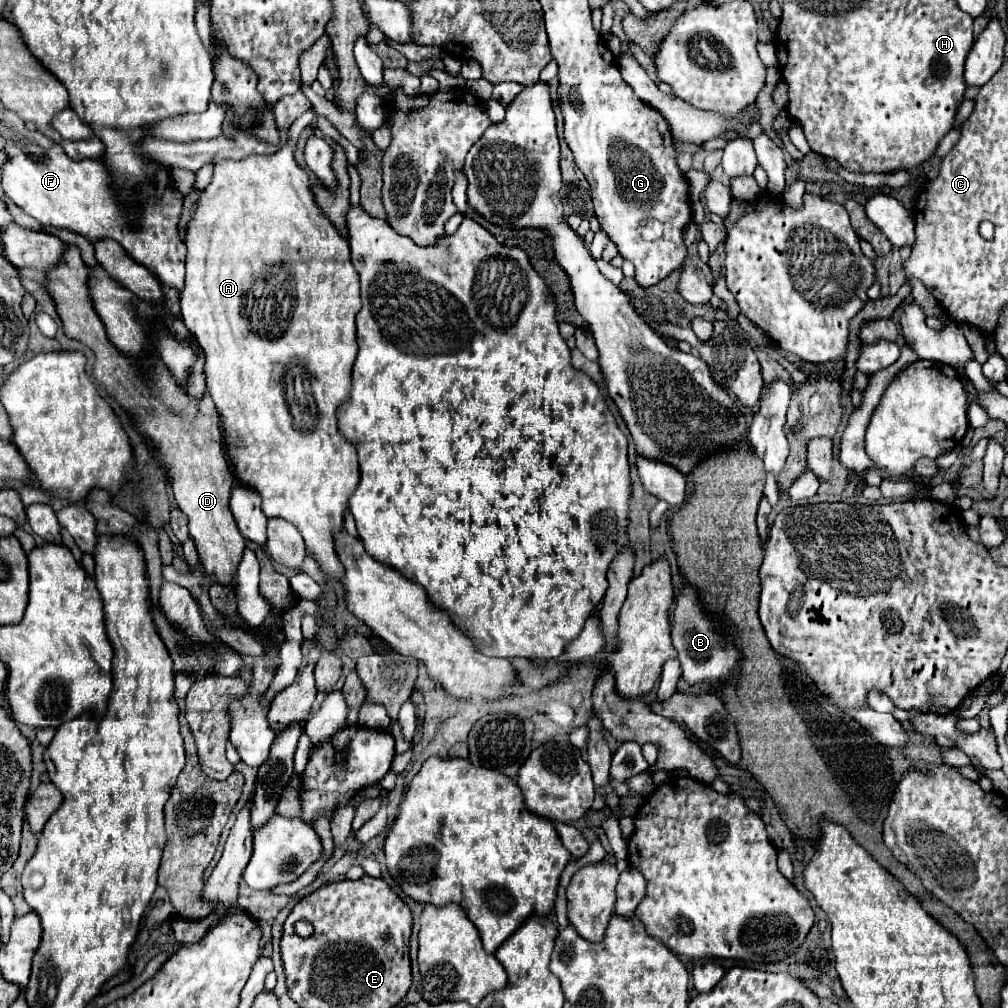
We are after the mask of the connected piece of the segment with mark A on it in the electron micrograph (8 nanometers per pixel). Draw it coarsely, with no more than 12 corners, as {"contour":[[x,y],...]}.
{"contour":[[294,146],[214,164],[180,312],[242,486],[328,578],[350,244]]}

